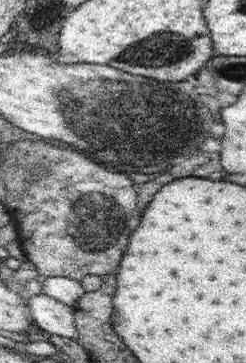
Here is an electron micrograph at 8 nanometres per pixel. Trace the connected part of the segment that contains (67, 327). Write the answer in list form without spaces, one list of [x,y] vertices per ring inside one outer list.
[[[39,294],[28,298],[27,307],[39,330],[78,341],[78,329],[74,325],[72,306],[66,306],[63,302],[46,294]]]

